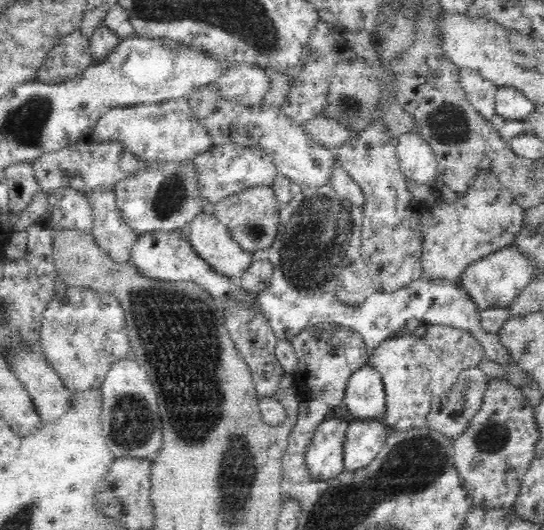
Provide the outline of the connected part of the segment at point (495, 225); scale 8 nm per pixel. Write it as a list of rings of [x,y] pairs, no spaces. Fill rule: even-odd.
[[[485,165],[460,200],[451,206],[422,208],[416,214],[413,223],[423,234],[419,256],[423,274],[437,282],[459,280],[470,263],[509,246],[524,220],[525,209],[516,203],[512,193],[505,190],[499,178]]]

